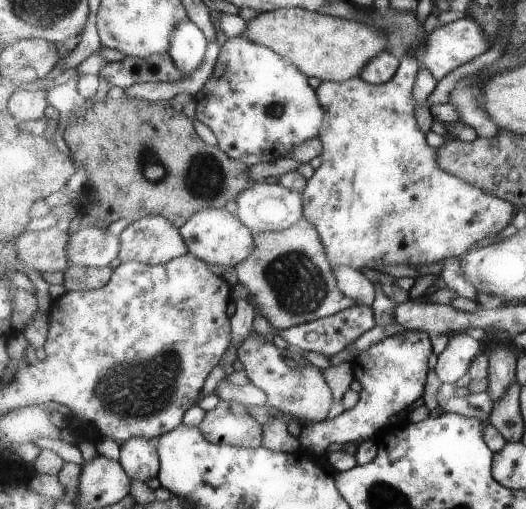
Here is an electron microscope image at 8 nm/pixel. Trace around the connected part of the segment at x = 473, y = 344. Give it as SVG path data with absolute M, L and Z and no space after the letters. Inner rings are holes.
M458 333L449 337L450 342L439 356L433 371L441 382L456 382L464 374L469 374L472 361L482 353L479 340L474 340L467 333Z

